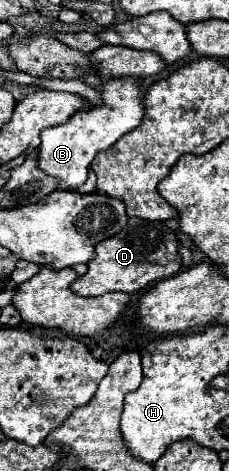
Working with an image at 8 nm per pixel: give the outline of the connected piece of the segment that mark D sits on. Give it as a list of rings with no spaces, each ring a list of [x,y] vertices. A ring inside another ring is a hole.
[[[128,219],[124,229],[120,229],[114,237],[96,245],[96,253],[88,263],[88,271],[78,277],[70,289],[82,297],[96,297],[110,291],[136,293],[150,287],[156,281],[168,279],[176,275],[182,267],[178,255],[178,237],[176,233],[162,221],[146,221],[146,219]]]

